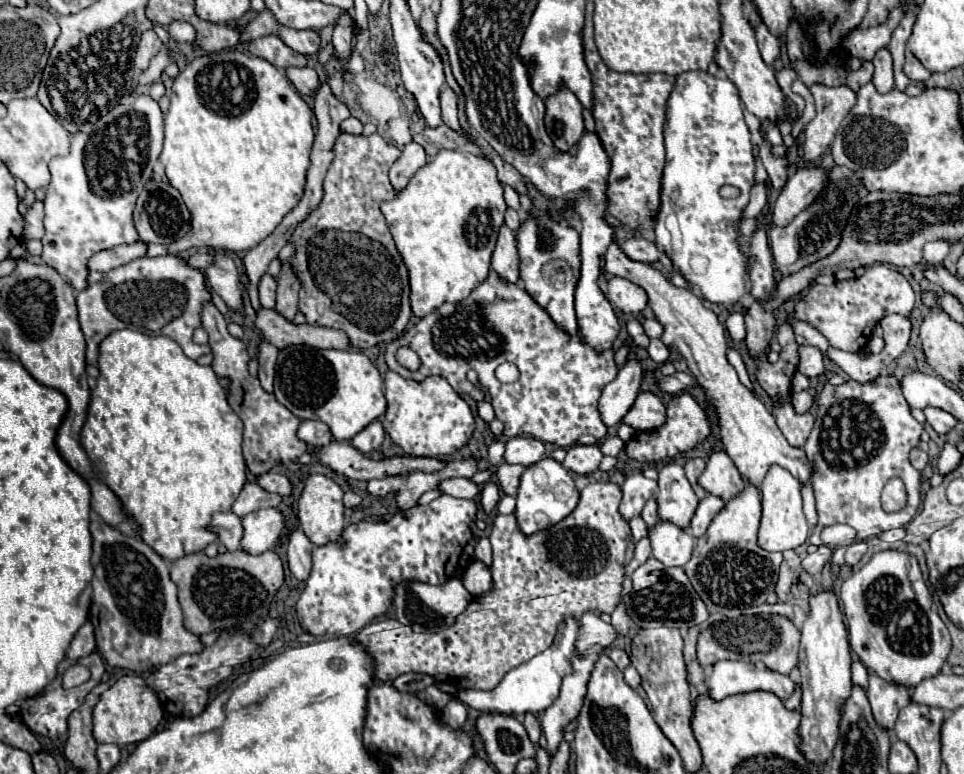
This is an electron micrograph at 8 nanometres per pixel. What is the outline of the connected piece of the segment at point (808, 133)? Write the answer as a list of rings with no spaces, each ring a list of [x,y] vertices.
[[[813,83],[809,89],[815,99],[817,115],[805,129],[803,153],[807,161],[813,161],[833,143],[837,127],[857,103],[857,93],[847,85],[827,87],[823,83]]]

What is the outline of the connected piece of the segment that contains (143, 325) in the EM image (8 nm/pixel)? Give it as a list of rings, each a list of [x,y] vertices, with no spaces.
[[[181,255],[141,257],[109,271],[103,281],[77,293],[79,323],[87,341],[87,365],[99,365],[99,343],[117,329],[143,329],[141,333],[151,337],[165,335],[177,341],[187,357],[199,359],[211,351],[207,349],[209,345],[197,345],[191,339],[191,329],[201,327],[205,301],[211,301],[211,293],[203,271],[191,267],[189,259]]]

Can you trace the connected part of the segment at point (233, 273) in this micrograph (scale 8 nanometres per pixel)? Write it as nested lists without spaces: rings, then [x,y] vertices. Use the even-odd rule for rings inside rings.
[[[215,253],[215,265],[211,265],[205,271],[205,275],[207,275],[209,287],[227,303],[229,309],[243,311],[243,305],[245,305],[243,283],[239,279],[239,271],[235,263],[227,255]]]

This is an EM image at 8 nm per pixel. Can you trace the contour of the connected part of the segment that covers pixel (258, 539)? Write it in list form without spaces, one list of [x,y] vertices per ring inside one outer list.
[[[259,509],[243,517],[243,529],[245,535],[241,539],[241,549],[259,555],[279,543],[285,529],[285,517],[279,509]]]

